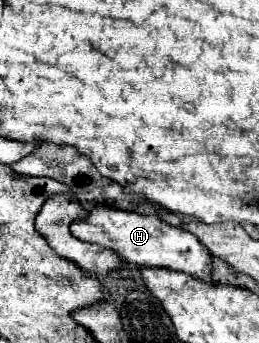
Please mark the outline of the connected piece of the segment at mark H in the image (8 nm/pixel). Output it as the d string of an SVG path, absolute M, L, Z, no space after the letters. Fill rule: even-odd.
M94 207L88 219L72 223L72 233L80 241L102 245L120 255L120 259L130 267L164 267L172 271L182 271L204 283L214 283L212 279L212 259L204 245L192 235L178 227L162 223L156 215L140 215L134 211L120 211L112 207Z

